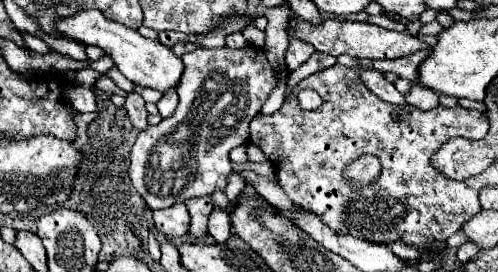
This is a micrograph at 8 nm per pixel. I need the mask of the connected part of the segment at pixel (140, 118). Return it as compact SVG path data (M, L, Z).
M133 92L127 94L127 100L125 100L125 108L129 112L129 118L131 118L131 124L137 126L137 128L147 128L147 110L145 108L145 100L140 98L140 95Z

